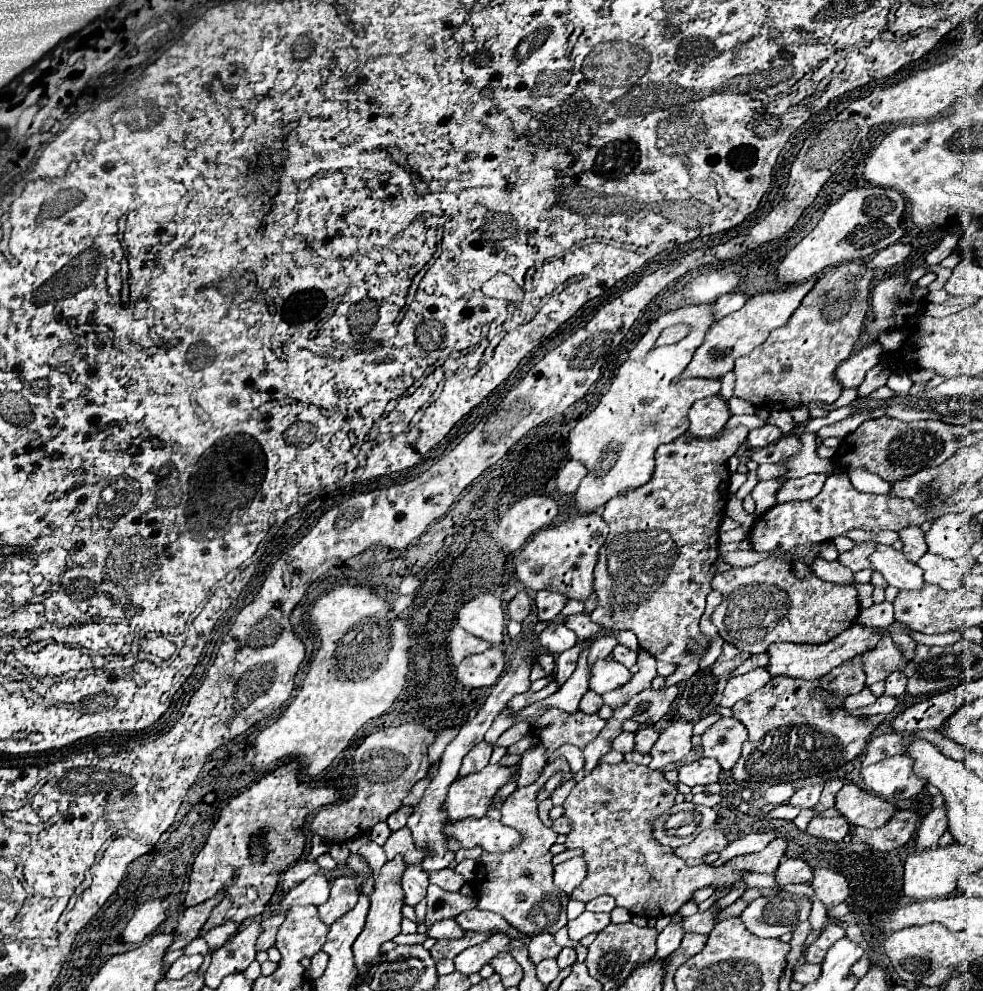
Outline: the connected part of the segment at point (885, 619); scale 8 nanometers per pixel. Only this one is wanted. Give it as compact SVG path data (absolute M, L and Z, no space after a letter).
M884 600L879 604L860 611L856 622L867 627L888 628L894 622L894 607L891 602Z

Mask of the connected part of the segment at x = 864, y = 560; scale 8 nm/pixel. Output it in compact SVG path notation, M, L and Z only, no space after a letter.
M856 543L850 551L842 551L838 553L838 561L846 567L850 567L852 571L860 571L860 569L870 569L870 553L874 551L876 543Z

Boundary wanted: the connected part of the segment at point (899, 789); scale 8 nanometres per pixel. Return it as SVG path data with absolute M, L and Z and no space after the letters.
M906 755L886 757L860 771L864 787L884 799L908 799L922 791L924 779L914 777L912 759Z

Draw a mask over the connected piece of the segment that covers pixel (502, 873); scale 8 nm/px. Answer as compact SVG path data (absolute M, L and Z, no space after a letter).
M552 759L540 779L536 779L528 787L516 789L504 803L502 803L502 823L518 829L522 833L522 843L506 853L484 853L478 861L478 871L474 879L476 895L478 895L478 909L486 909L498 915L504 915L504 919L514 927L516 931L526 933L528 937L540 935L540 933L556 933L566 925L566 921L575 919L585 911L585 903L581 901L569 901L558 887L552 883L552 855L550 847L556 843L556 833L542 825L538 819L538 803L536 803L536 791L544 787L548 777L554 771L568 771L566 759Z

